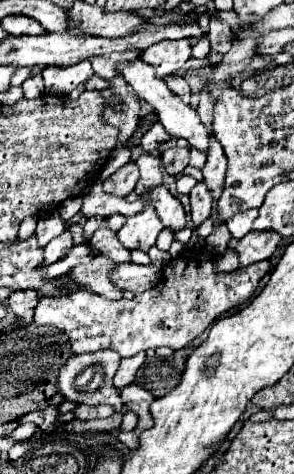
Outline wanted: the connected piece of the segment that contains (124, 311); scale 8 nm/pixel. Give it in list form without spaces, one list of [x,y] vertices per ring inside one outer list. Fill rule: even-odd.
[[[199,249],[197,253],[191,251],[191,259],[189,257],[181,257],[181,259],[173,259],[165,269],[163,269],[163,277],[161,281],[145,291],[135,295],[131,301],[107,301],[91,291],[79,289],[73,291],[69,295],[57,297],[57,299],[41,299],[35,307],[35,323],[37,325],[49,325],[55,329],[61,329],[63,335],[67,335],[67,343],[69,343],[69,351],[73,355],[81,355],[81,353],[95,353],[99,349],[113,349],[117,351],[121,357],[133,357],[139,351],[147,351],[147,349],[157,349],[157,347],[171,347],[173,351],[183,349],[185,345],[189,345],[197,335],[201,335],[221,313],[243,305],[257,289],[257,283],[261,281],[261,277],[269,271],[269,261],[261,261],[261,263],[253,263],[249,267],[239,267],[231,273],[219,273],[215,271],[215,259],[211,263],[211,253],[207,249]]]

